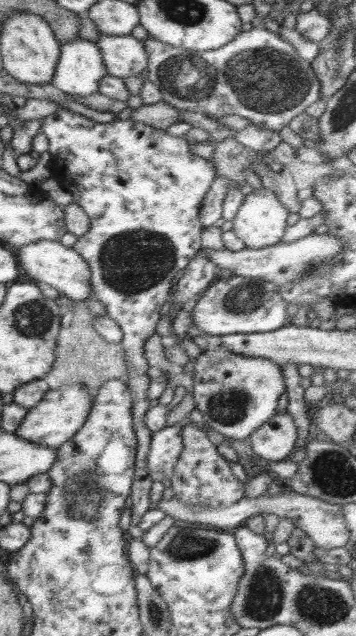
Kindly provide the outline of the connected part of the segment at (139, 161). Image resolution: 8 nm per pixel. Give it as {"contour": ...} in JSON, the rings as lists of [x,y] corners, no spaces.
{"contour":[[[62,106],[52,115],[41,120],[41,132],[46,134],[50,144],[48,152],[52,156],[49,168],[52,176],[73,196],[90,219],[90,228],[83,237],[77,238],[73,249],[86,261],[92,271],[93,298],[106,308],[106,315],[114,320],[122,330],[121,346],[129,376],[127,386],[131,390],[133,405],[133,429],[137,440],[135,467],[131,495],[131,526],[137,526],[142,515],[152,508],[149,492],[153,483],[149,477],[147,454],[151,434],[145,425],[146,412],[152,407],[148,392],[152,383],[152,368],[144,356],[144,344],[161,318],[160,310],[169,300],[172,279],[196,258],[202,247],[200,234],[203,230],[199,212],[205,194],[214,182],[215,166],[190,151],[188,141],[183,137],[168,135],[165,130],[155,129],[143,122],[130,118],[116,118],[108,123],[95,122]]]}

